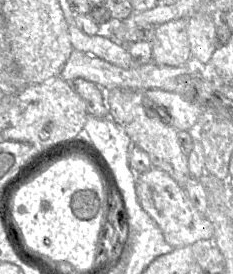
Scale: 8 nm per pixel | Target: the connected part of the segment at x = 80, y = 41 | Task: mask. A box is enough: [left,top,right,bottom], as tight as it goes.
[68,23,137,68]

